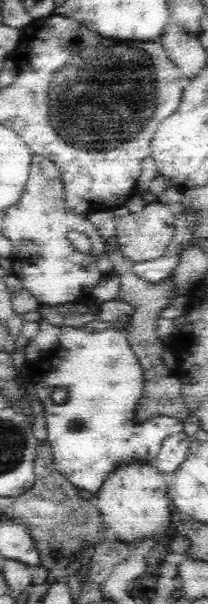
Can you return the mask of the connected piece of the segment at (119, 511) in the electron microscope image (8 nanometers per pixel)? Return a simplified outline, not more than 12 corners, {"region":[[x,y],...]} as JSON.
{"region":[[121,465],[96,509],[115,539],[165,537],[167,478],[153,465]]}

